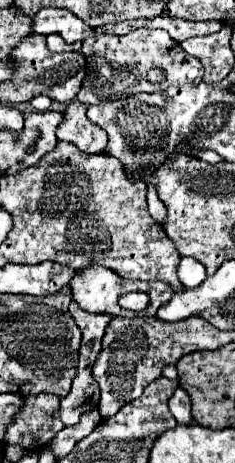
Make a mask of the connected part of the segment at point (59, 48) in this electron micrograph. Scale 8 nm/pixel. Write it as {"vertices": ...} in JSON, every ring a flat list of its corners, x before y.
{"vertices":[[48,36,46,44,52,52,78,52,80,44,66,44,60,36]]}

